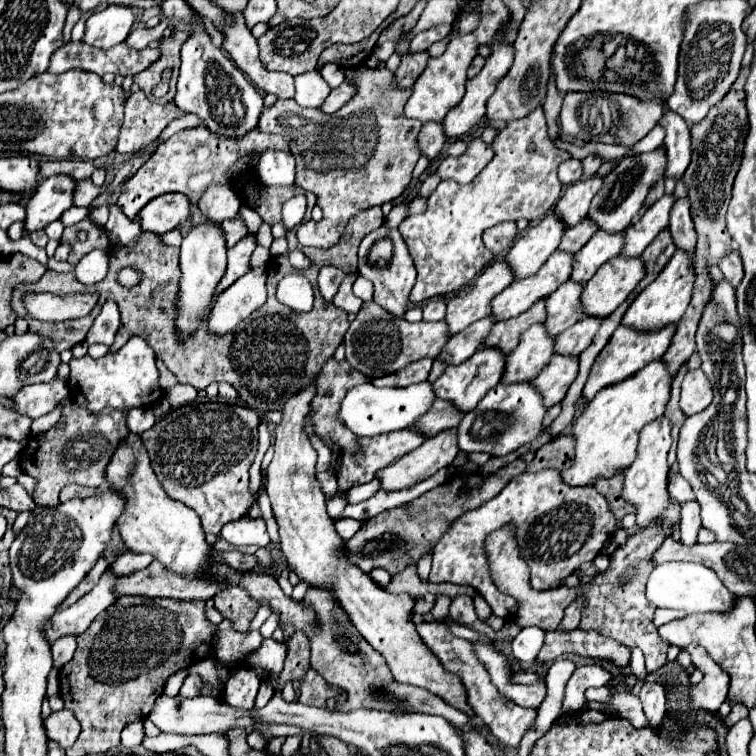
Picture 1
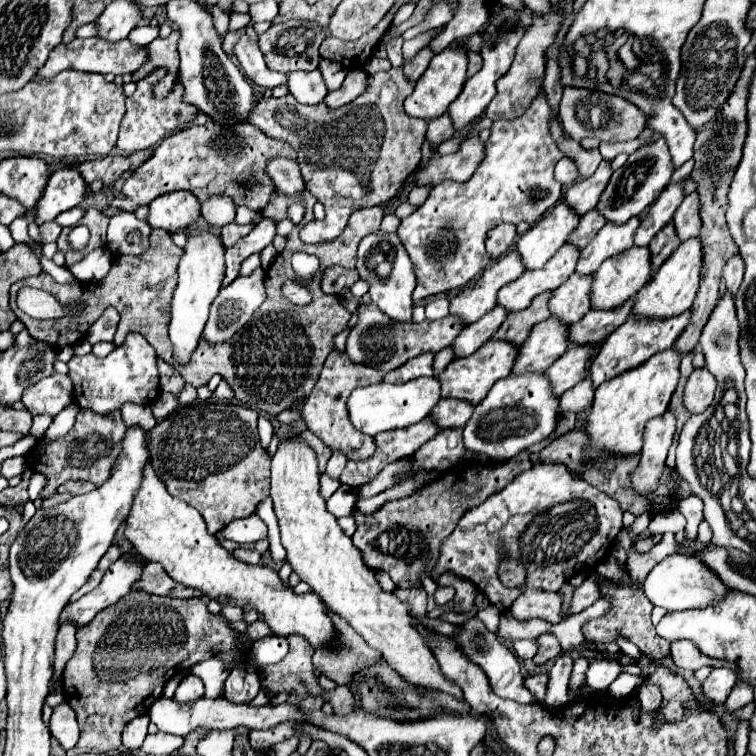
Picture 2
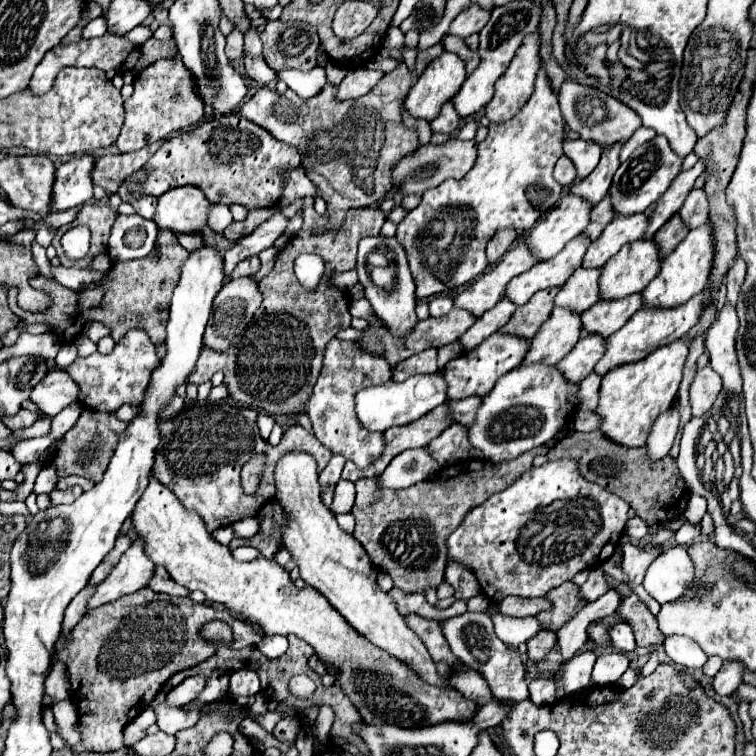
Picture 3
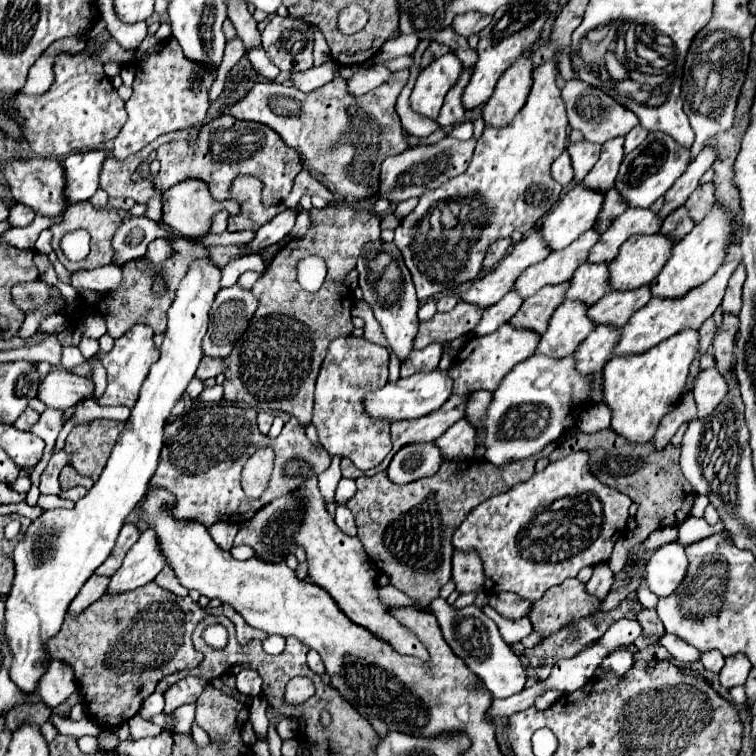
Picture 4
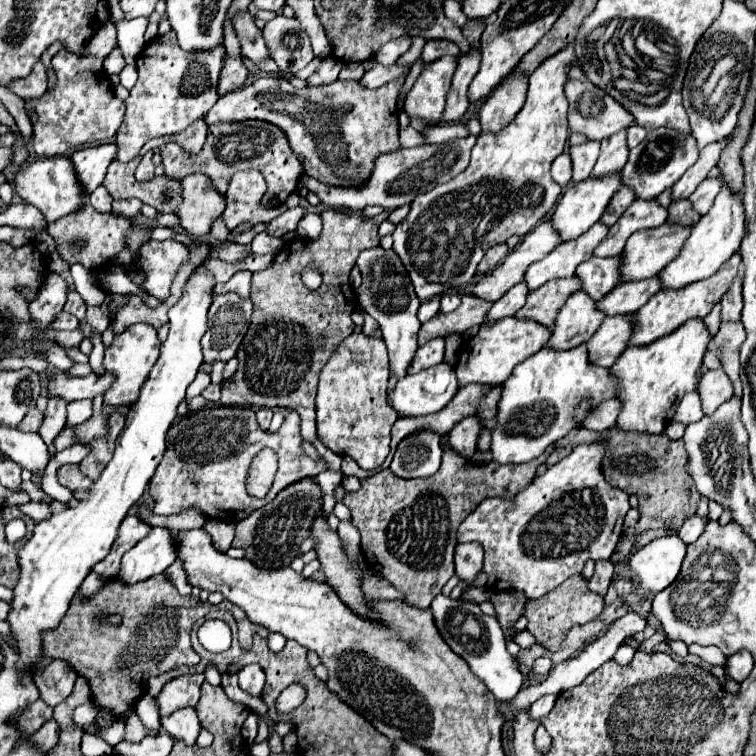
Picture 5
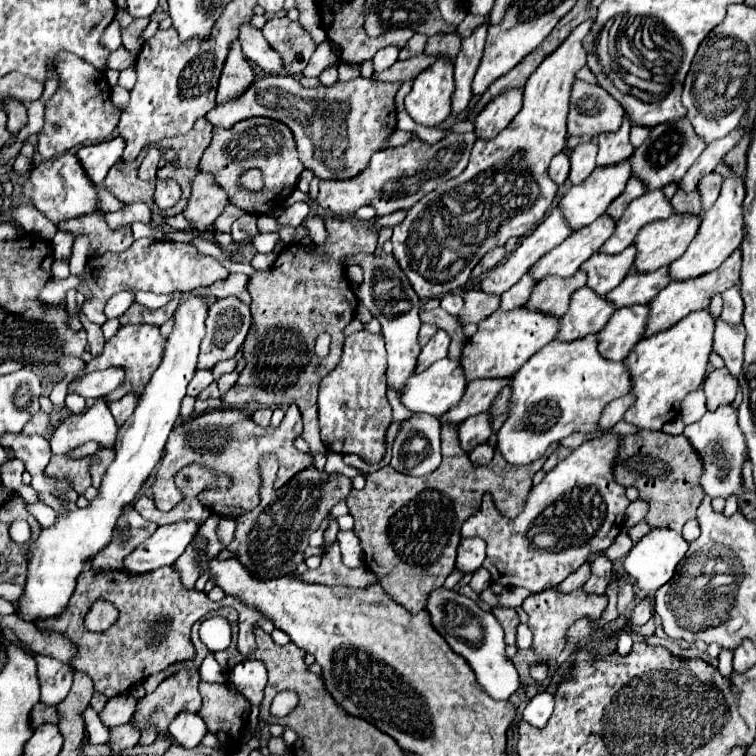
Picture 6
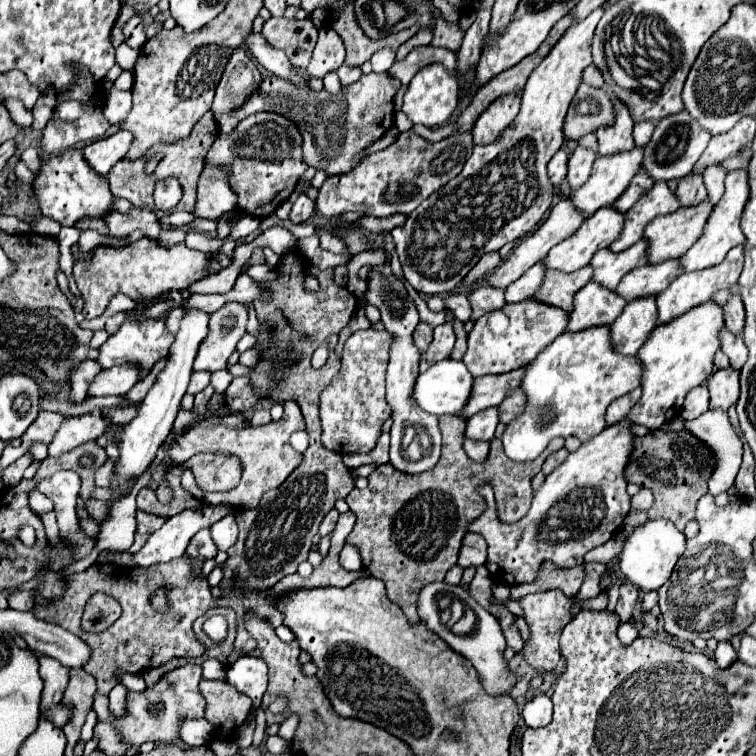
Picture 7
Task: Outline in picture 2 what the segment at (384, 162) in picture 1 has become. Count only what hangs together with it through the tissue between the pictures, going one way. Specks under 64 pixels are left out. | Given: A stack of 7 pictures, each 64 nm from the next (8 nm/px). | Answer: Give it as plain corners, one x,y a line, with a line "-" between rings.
390,68
388,72
376,72
372,74
372,80
368,84
368,90
358,96
354,102
340,106
340,108
330,108
324,102
306,106
300,104
292,94
286,94
284,98
274,98
274,96
262,96
254,108
248,114
248,122
256,124
262,132
266,132
272,138
282,138
292,148
298,152
298,164
302,170
302,176
306,180
306,188
324,204
326,208
326,218
316,224
306,224
300,230
300,238
308,244
316,242
328,242
340,236
344,230
350,214
360,208
368,206
378,206
386,204
390,198
396,196
398,188
402,182
408,178
408,172
412,172
422,154
422,142
426,134
426,120
412,120
404,108
402,102
404,98
414,90
414,82
406,78
406,74
400,68

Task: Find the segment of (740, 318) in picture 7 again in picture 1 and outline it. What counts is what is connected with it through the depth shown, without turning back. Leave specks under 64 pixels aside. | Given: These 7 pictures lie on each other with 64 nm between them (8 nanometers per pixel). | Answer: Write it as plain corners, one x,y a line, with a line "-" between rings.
734,250
732,254
728,254
720,264
720,270
724,274
724,280
728,280
734,288
738,288
742,276
744,276
744,270
742,270
742,260
740,260
740,254

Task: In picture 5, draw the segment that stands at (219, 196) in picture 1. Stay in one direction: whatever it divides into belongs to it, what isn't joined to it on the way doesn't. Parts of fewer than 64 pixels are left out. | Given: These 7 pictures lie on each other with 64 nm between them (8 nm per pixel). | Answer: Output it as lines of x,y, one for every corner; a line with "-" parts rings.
218,218
216,220
216,224
212,224
212,230
210,230
210,236
216,240
216,242
226,242
228,240
228,236
230,236
230,232
228,232
228,228
224,226
224,222

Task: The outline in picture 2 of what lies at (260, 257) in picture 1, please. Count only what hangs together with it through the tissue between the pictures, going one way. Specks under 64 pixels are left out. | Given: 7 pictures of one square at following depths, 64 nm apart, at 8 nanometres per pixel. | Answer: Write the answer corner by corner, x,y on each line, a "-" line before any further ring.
252,254
250,258
246,258
246,260
242,262
240,276
248,276
248,274
252,274
256,268
260,268
260,254

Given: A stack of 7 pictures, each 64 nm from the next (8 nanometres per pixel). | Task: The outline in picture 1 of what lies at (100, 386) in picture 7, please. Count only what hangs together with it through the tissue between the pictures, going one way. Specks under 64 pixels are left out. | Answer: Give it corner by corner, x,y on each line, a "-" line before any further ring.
56,376
50,382
24,386
18,396
14,398
16,410
20,414
26,414
30,418
40,418
48,412
52,412
56,406
62,406
62,402
68,398
68,384
64,378

